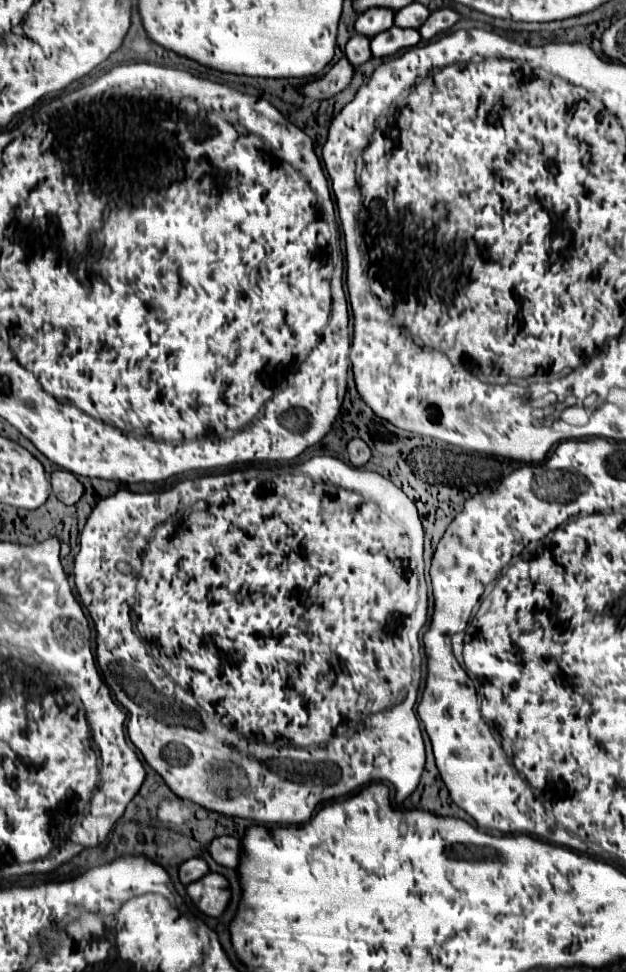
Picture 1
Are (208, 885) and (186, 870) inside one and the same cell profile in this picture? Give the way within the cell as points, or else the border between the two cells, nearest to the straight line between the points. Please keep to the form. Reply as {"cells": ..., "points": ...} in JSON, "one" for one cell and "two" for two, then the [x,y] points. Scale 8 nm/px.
{"cells":"two","points":[[186,885],[210,873]]}

